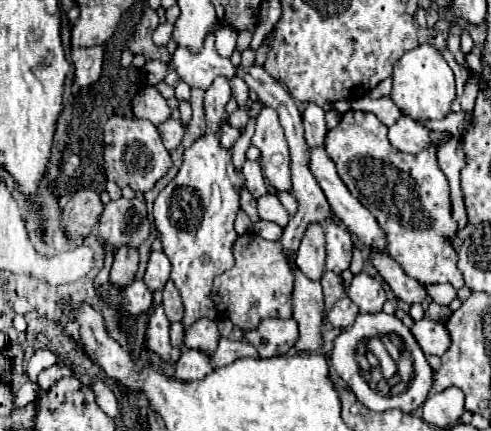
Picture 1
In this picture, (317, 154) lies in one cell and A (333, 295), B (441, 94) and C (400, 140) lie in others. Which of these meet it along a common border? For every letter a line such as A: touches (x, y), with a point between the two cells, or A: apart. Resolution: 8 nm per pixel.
A: apart
B: apart
C: apart

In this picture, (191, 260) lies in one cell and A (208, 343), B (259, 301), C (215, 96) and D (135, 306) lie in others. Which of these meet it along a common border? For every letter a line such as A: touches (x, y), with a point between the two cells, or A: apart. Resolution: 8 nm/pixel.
A: touches (198, 318)
B: touches (220, 274)
C: touches (218, 126)
D: apart

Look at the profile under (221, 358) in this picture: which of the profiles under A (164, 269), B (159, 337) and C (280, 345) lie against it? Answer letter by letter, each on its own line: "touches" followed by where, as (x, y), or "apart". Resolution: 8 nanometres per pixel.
A: apart
B: apart
C: touches (253, 346)

